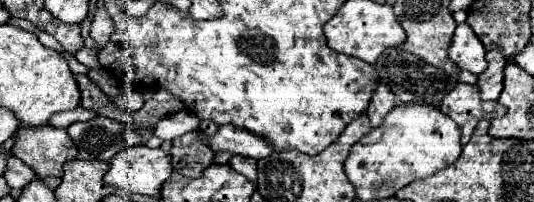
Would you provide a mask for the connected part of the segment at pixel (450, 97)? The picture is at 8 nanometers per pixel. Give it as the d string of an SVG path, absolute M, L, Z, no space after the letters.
M457 83L455 89L445 95L445 101L441 103L441 111L461 127L463 145L469 143L475 131L475 125L481 119L495 119L507 113L507 109L501 103L483 101L479 97L477 85L467 85L467 83Z

